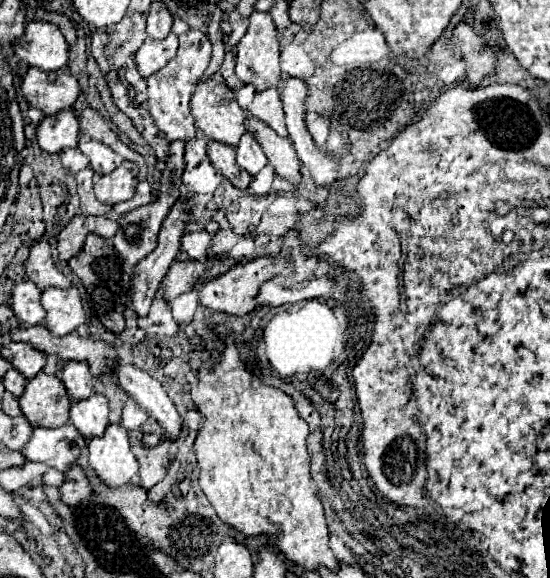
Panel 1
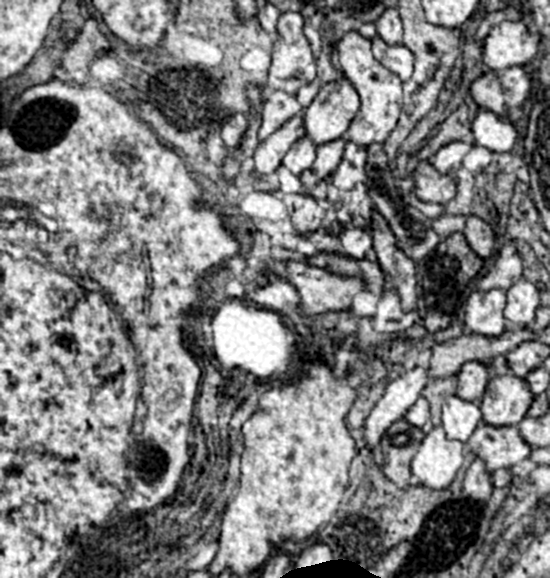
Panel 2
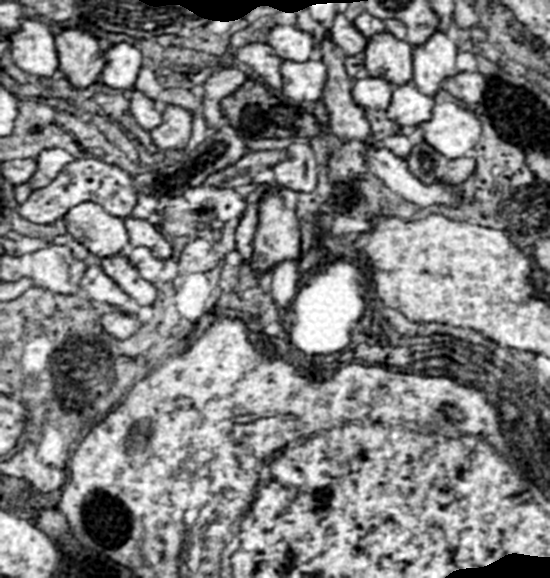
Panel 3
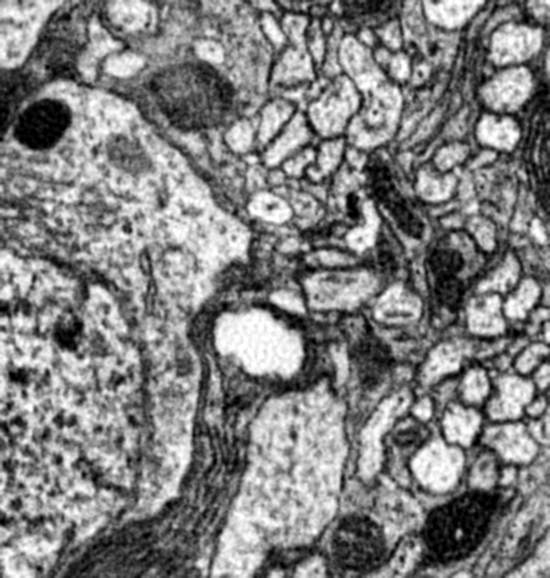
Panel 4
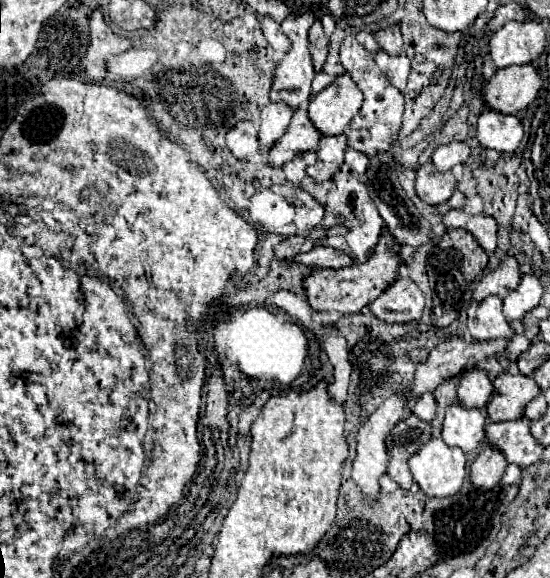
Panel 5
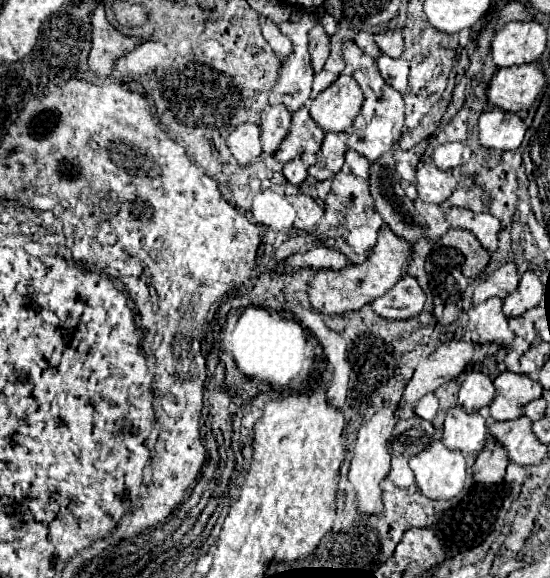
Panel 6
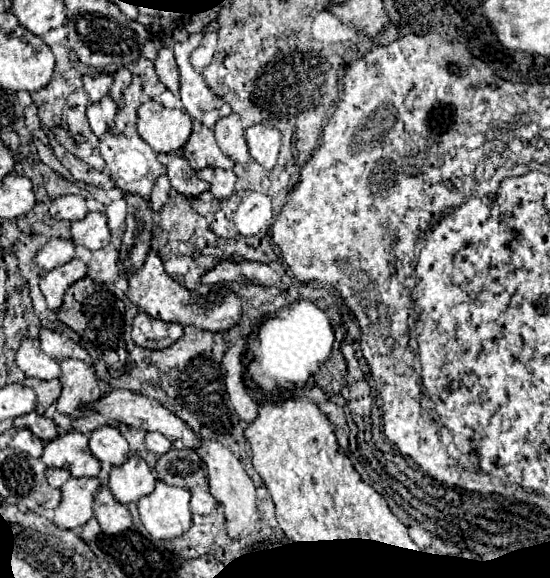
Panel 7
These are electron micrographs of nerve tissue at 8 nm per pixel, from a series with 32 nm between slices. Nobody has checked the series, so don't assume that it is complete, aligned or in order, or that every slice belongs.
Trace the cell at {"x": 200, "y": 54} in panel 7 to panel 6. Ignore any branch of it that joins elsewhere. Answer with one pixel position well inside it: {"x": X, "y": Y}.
{"x": 273, "y": 36}

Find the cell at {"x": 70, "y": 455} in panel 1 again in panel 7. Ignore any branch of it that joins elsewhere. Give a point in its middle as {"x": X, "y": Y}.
{"x": 75, "y": 510}

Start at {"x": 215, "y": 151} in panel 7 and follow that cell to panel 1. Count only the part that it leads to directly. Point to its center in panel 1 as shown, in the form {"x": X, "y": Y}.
{"x": 278, "y": 151}

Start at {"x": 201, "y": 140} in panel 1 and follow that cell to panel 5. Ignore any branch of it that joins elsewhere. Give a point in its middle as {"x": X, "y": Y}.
{"x": 357, "y": 161}

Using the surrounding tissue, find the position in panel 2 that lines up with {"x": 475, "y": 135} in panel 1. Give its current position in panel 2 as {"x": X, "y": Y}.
{"x": 74, "y": 135}

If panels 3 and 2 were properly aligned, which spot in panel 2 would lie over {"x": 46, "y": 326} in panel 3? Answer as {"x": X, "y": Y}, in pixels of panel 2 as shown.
{"x": 235, "y": 61}

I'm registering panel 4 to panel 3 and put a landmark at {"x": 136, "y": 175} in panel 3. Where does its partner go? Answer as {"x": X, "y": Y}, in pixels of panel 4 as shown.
{"x": 387, "y": 148}

